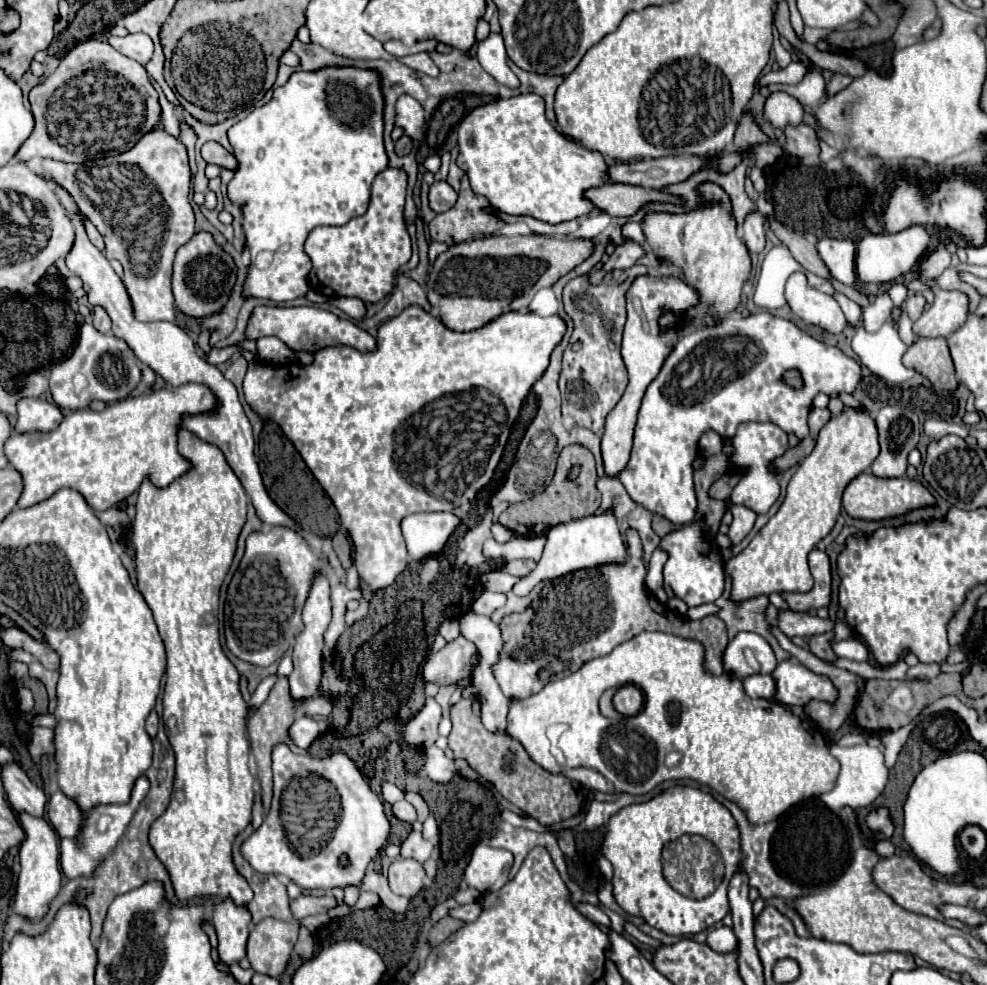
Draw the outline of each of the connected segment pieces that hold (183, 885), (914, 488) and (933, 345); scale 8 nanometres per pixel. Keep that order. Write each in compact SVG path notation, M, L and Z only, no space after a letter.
M179 428L179 454L185 460L191 460L191 472L185 472L183 476L175 478L169 486L165 488L157 488L155 484L151 484L151 480L143 480L141 488L139 488L139 496L137 496L137 516L133 520L133 546L137 552L135 558L135 570L137 570L137 586L139 592L143 594L143 598L147 600L155 622L159 626L159 634L163 638L163 644L167 648L167 682L165 682L165 690L163 690L163 722L175 718L175 732L169 728L167 736L171 742L171 748L175 752L175 780L173 780L173 794L171 794L171 802L165 810L163 816L159 816L159 820L155 820L155 824L151 824L149 828L149 844L155 850L157 858L161 860L161 864L165 866L171 882L173 882L173 890L175 896L179 900L193 900L193 898L205 898L205 900L213 900L215 904L219 904L219 900L227 900L231 898L235 904L245 906L251 898L253 898L253 890L249 888L247 880L237 872L235 864L233 864L233 854L231 854L231 846L233 840L239 832L243 832L249 822L251 822L251 808L253 808L253 800L255 800L255 792L253 792L253 774L249 768L249 738L247 738L247 704L241 698L239 692L239 672L235 670L235 666L229 662L229 658L223 654L221 644L219 644L219 620L217 620L217 606L219 606L219 588L221 582L231 566L235 548L237 548L237 538L239 532L243 528L245 522L245 514L247 514L247 496L245 490L239 482L239 478L235 476L235 472L231 472L231 466L227 464L227 460L223 460L223 452L219 452L219 448L211 448L211 444L203 444L203 440L195 440L195 436L191 436L191 432L187 432L187 428Z
M863 472L855 480L851 480L851 484L847 484L847 488L843 492L845 512L853 518L863 518L863 520L891 518L891 516L905 514L917 506L929 506L929 504L935 504L935 498L931 496L931 492L919 480L911 480L905 476L879 478L879 476L873 476L871 472Z
M917 338L905 352L903 364L915 368L931 380L933 386L953 390L957 386L949 346L945 338Z

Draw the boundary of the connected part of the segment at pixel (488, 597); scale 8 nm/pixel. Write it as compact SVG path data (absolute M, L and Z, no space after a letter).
M483 592L471 606L473 614L493 614L497 608L505 604L507 596L501 592Z

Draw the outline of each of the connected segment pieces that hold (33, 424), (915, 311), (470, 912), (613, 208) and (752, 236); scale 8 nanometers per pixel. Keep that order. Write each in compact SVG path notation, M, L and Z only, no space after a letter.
M21 398L17 402L17 412L19 412L15 422L17 434L51 432L63 420L61 410L57 410L55 404L49 404L41 398Z
M913 294L905 300L905 312L911 316L911 320L917 320L925 308L925 298L921 294Z
M475 900L475 902L471 902L471 904L465 904L465 906L459 906L459 908L451 910L449 914L451 914L453 918L463 920L463 922L473 922L473 920L479 918L479 908L483 908L483 902L481 902L481 900Z
M603 184L599 188L589 188L585 196L595 204L597 210L609 216L633 216L645 202L675 200L657 190L643 190L629 184Z
M753 210L745 216L741 224L739 234L751 252L761 252L765 246L765 224L763 222L765 218L761 216L761 212Z

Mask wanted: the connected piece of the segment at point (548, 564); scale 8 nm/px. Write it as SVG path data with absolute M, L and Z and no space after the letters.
M605 510L603 514L595 514L587 520L573 520L567 524L559 524L547 530L547 542L543 548L543 556L537 562L537 568L527 577L514 585L516 595L526 596L533 587L545 580L555 580L559 576L583 570L583 568L595 568L599 564L623 564L627 560L627 550L619 536L619 524L613 514L613 510Z

